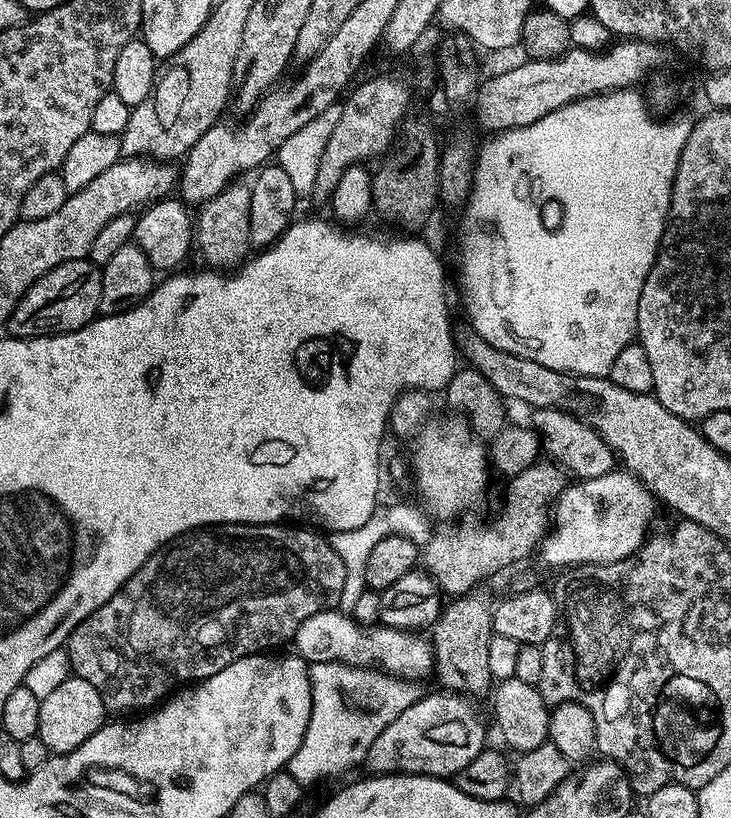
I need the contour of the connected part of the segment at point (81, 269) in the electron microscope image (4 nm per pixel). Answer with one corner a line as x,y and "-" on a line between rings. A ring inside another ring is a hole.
85,258
71,260
54,266
18,302
14,314
7,322
7,331
16,338
50,336
62,332
73,332
84,328
97,319
102,298
102,268

